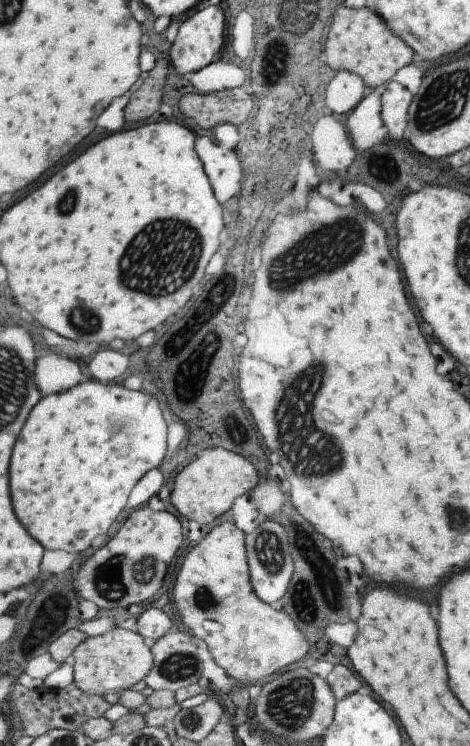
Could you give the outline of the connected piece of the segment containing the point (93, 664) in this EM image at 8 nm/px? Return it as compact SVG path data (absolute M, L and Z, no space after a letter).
M117 627L104 635L88 638L75 650L72 659L74 683L83 692L107 696L133 688L151 672L154 654L151 643L139 632Z

